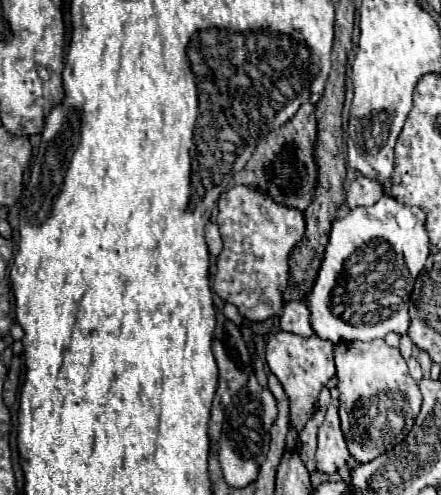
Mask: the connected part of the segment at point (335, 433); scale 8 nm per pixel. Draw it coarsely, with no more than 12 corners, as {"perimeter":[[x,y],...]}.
{"perimeter":[[331,404],[319,426],[317,470],[333,476],[351,454]]}

